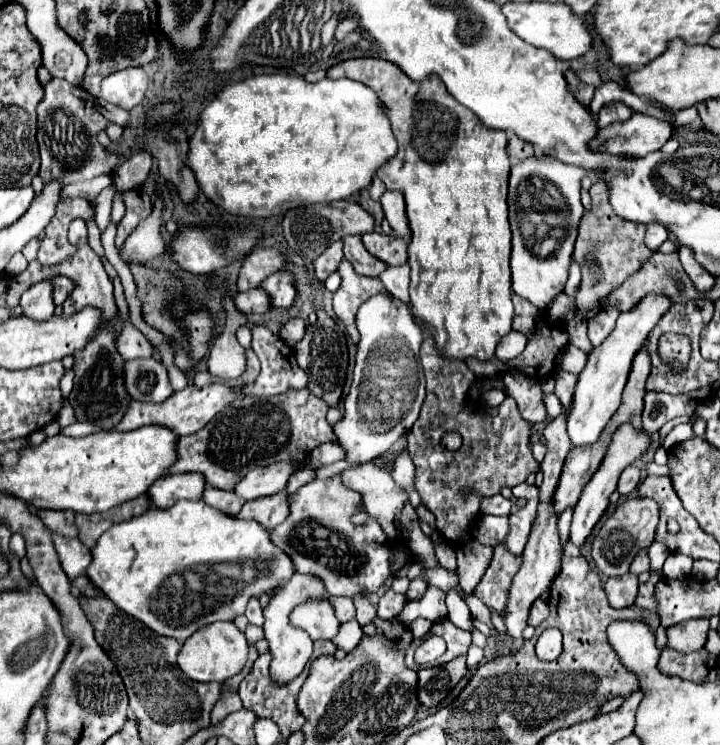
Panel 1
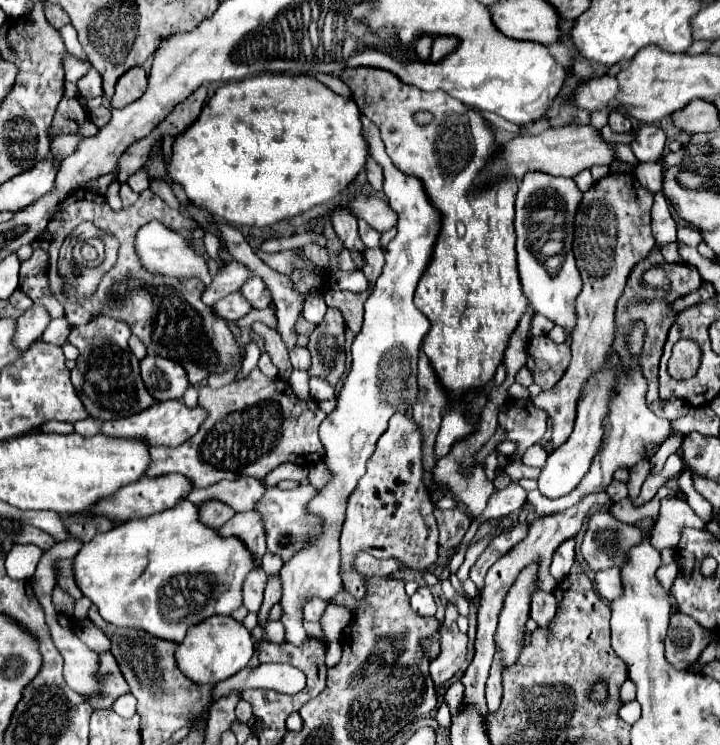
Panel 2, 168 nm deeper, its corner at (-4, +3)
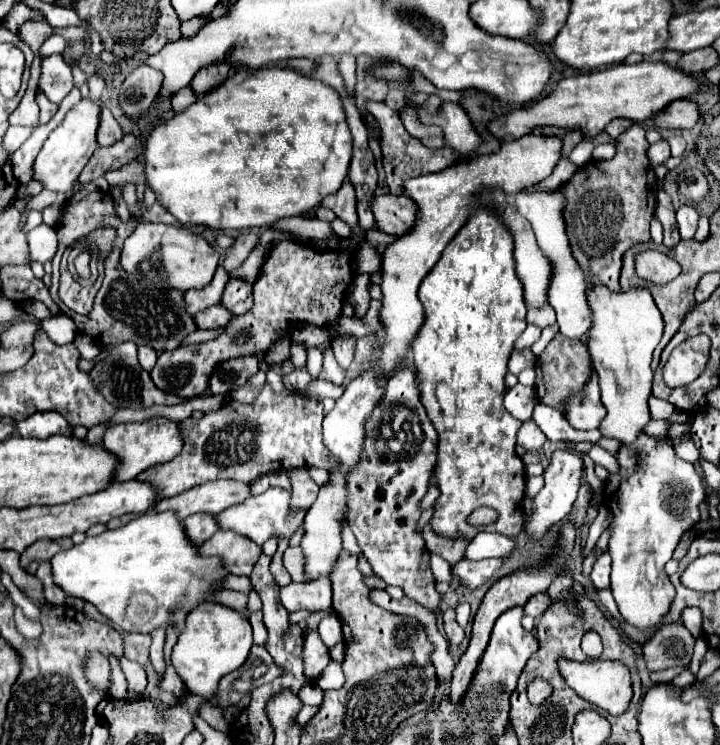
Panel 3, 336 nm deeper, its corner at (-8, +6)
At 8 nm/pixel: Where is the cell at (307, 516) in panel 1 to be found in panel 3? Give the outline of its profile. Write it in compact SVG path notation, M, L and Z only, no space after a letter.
M268 488L260 496L250 496L242 504L234 504L222 510L216 516L216 524L220 530L230 530L234 534L246 536L258 546L262 546L270 538L270 534L276 534L276 538L290 538L294 534L300 520L304 518L304 512L298 512L296 516L288 516L288 512L290 512L290 492L282 488Z

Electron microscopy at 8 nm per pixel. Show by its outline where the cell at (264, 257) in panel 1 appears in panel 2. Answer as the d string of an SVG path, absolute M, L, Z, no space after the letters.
M230 261L226 267L222 267L216 273L212 285L206 287L206 291L202 295L202 301L206 305L214 305L222 297L240 291L240 287L246 283L248 277L250 277L250 269L246 265L242 265L238 261Z

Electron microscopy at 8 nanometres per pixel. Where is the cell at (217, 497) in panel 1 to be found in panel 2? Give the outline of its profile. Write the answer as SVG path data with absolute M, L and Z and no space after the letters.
M210 499L210 501L206 501L206 503L200 505L200 519L202 519L206 525L214 527L214 529L222 527L222 525L224 525L226 521L230 521L232 517L234 517L234 509L228 507L226 503L220 503L220 501Z

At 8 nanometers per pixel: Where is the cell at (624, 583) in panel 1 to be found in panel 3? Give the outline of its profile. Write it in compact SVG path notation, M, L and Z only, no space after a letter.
M604 554L604 556L600 556L600 558L594 562L592 582L594 582L594 586L596 586L598 590L610 586L610 554Z

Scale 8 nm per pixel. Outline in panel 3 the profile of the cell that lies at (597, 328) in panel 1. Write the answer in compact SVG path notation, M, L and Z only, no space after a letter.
M684 204L676 210L676 220L678 220L678 226L680 226L682 240L694 238L694 232L698 228L698 216L700 216L698 210L694 206L688 206L688 204Z

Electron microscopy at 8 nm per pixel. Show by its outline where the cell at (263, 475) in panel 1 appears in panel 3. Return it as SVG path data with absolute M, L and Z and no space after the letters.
M214 480L190 488L174 498L160 500L154 510L166 512L172 510L178 520L186 520L192 514L218 514L232 504L238 504L250 496L248 484L238 484L236 480Z

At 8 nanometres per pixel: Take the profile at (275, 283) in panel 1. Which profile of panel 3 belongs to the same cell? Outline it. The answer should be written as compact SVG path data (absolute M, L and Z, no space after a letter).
M230 280L224 288L220 304L232 312L232 316L240 316L252 306L252 284L244 280Z

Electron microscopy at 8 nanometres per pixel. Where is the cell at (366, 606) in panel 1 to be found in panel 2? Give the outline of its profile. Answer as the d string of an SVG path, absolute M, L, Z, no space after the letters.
M398 413L394 419L390 419L390 427L384 431L384 435L376 443L376 451L368 461L368 471L360 479L358 487L348 499L346 509L346 521L340 535L340 551L342 551L342 565L340 575L344 579L344 587L358 599L364 599L364 577L354 569L354 559L358 553L366 551L374 555L376 559L388 559L394 557L400 563L404 563L408 569L426 571L438 557L438 527L436 519L432 515L432 503L428 499L428 487L422 479L422 435L418 435L418 427L414 427L414 421L406 415Z

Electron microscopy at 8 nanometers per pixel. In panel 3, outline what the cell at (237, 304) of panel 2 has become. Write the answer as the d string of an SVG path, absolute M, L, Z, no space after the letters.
M216 304L216 306L210 306L210 308L202 310L202 312L198 312L194 316L194 324L200 330L214 330L214 328L226 326L230 318L232 318L230 312L226 312L220 304Z

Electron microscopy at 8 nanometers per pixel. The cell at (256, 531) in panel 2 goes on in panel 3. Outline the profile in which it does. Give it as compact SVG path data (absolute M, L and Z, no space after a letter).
M218 530L206 544L198 546L200 556L218 556L228 574L250 576L250 568L256 564L262 548L252 540L234 536L234 532Z

